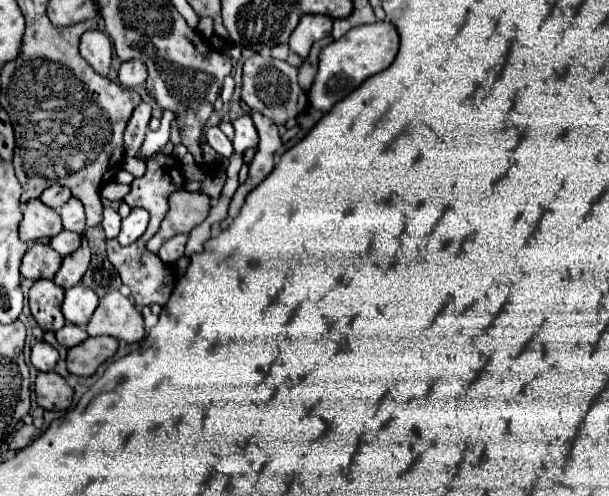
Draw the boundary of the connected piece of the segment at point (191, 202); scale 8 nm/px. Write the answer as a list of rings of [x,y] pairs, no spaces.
[[[177,190],[169,196],[169,214],[161,222],[157,234],[147,242],[147,248],[151,252],[159,252],[161,244],[175,234],[191,232],[199,222],[203,222],[209,214],[211,198],[203,192],[189,192],[189,190]]]

